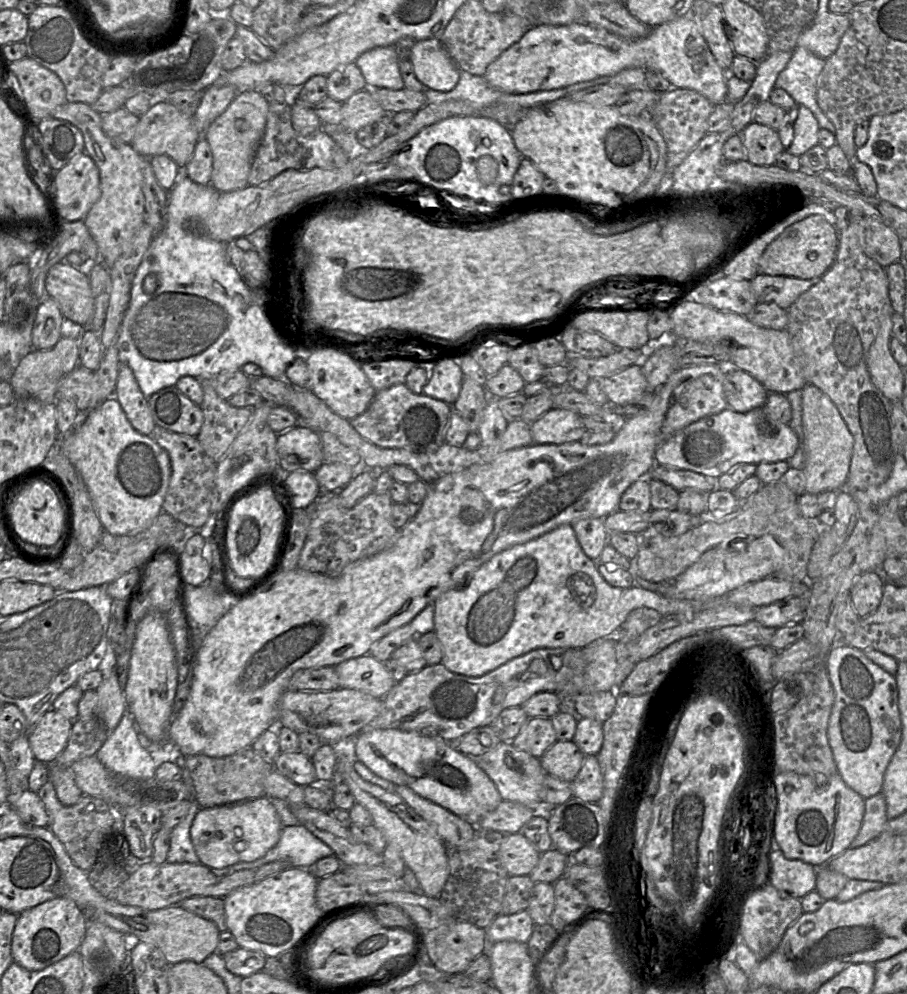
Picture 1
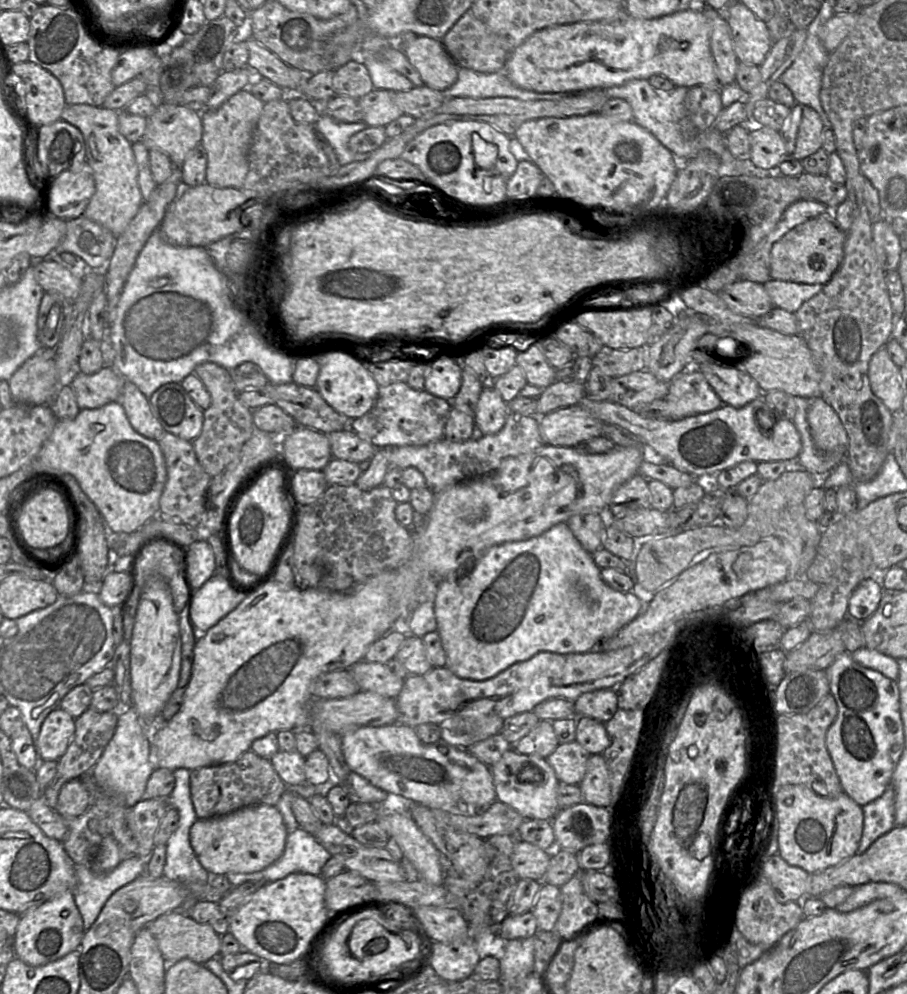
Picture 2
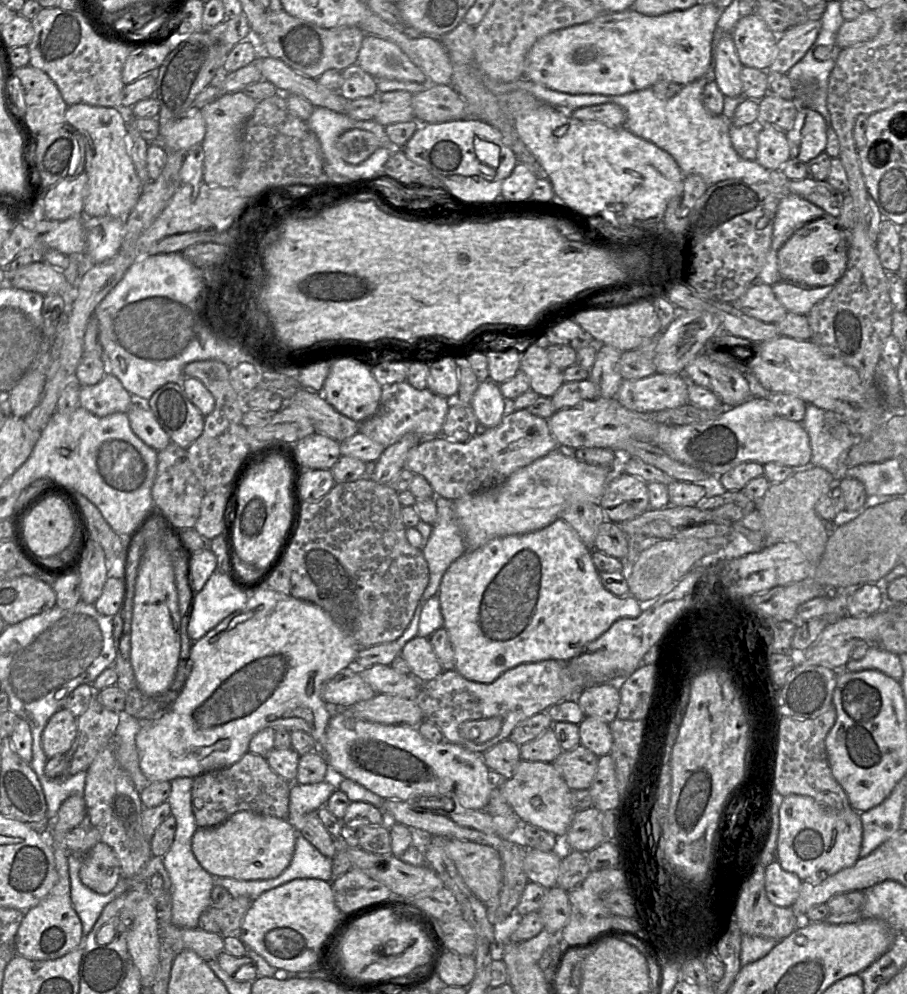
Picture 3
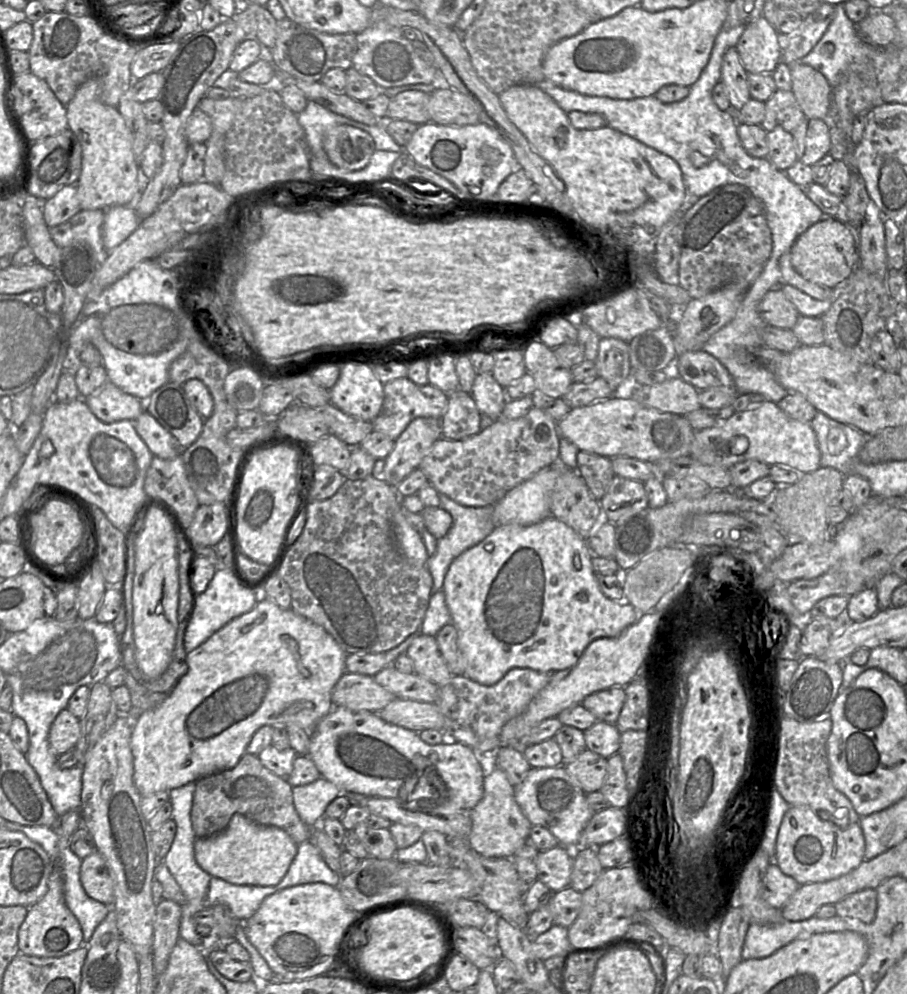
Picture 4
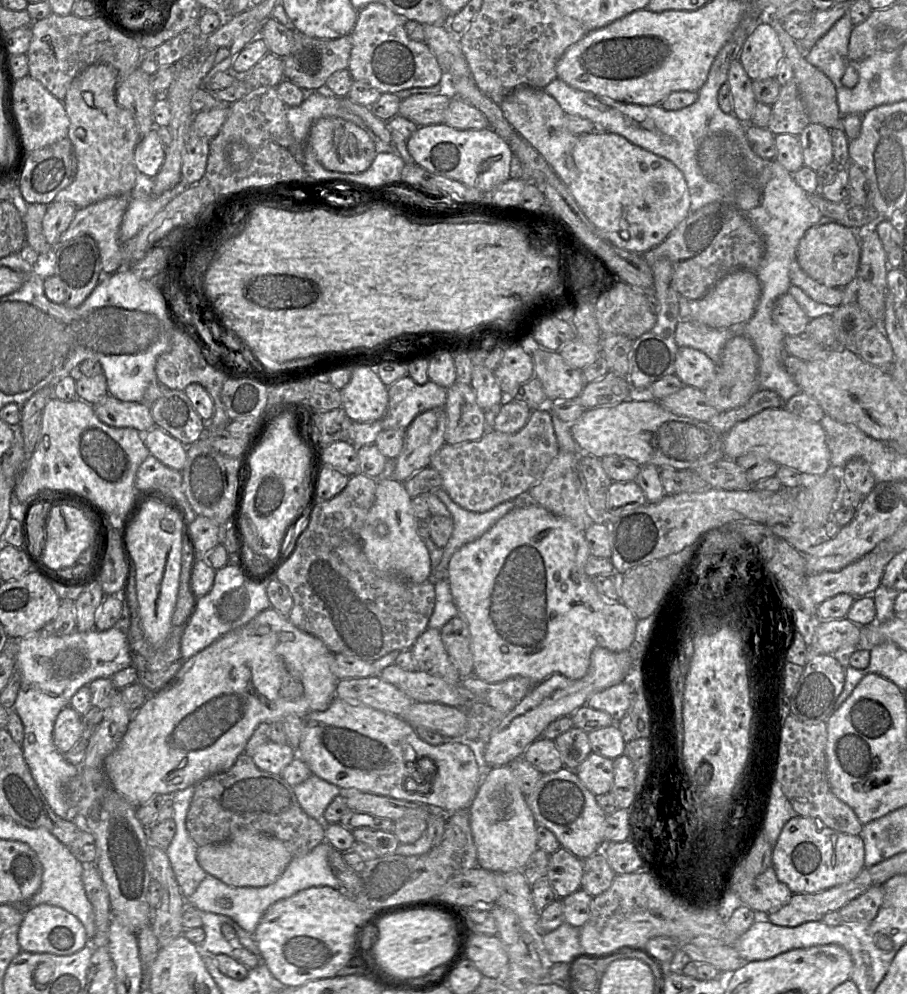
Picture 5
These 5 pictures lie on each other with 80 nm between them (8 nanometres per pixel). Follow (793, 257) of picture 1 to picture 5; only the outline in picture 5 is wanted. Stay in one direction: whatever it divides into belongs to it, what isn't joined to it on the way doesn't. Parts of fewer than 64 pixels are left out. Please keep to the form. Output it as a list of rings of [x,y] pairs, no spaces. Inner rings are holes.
[[[836,221],[818,223],[809,228],[796,250],[802,270],[815,281],[828,287],[844,287],[857,275],[861,257],[860,231]]]

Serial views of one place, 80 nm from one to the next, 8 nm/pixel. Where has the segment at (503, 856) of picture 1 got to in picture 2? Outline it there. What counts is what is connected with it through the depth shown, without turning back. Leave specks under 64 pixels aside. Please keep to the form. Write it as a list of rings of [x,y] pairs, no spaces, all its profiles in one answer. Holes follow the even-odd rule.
[[[516,836],[511,863],[519,879],[541,880],[550,861],[550,851],[519,840]]]

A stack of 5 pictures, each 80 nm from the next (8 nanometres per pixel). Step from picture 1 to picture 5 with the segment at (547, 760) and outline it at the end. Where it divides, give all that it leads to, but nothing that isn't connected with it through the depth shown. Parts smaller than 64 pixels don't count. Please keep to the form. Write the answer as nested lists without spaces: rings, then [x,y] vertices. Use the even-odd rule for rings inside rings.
[[[592,752],[575,770],[594,795],[610,793],[614,784],[613,760]]]

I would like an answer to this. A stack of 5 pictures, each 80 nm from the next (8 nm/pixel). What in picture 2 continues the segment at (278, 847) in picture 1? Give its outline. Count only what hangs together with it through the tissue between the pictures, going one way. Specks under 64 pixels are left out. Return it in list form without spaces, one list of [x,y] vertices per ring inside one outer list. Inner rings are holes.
[[[298,827],[297,829],[288,832],[283,854],[271,865],[252,873],[227,873],[226,876],[232,887],[239,886],[248,881],[273,882],[295,872],[320,876],[322,867],[331,857],[331,853],[328,852],[313,835],[306,832],[301,827]]]

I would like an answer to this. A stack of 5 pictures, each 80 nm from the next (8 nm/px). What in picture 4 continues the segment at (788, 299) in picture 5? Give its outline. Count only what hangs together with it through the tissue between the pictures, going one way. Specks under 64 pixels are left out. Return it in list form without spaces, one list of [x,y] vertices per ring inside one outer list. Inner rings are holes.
[[[772,288],[759,304],[759,313],[766,325],[782,329],[792,329],[800,314],[795,305],[790,302],[782,290]]]

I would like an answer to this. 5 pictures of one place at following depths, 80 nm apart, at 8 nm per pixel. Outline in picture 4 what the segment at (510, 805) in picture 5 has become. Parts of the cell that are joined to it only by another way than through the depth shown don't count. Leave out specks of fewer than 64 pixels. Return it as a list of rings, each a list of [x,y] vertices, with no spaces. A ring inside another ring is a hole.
[[[494,763],[484,778],[484,793],[478,804],[469,811],[472,821],[468,843],[471,849],[486,858],[510,858],[527,843],[532,824],[516,802],[514,786],[505,772]]]

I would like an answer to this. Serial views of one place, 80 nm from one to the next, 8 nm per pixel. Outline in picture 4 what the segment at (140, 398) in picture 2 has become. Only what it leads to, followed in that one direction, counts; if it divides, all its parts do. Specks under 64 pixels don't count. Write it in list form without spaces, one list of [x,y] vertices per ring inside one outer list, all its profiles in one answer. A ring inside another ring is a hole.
[[[144,411],[135,421],[134,427],[153,456],[173,459],[182,456],[177,440],[148,412]]]

